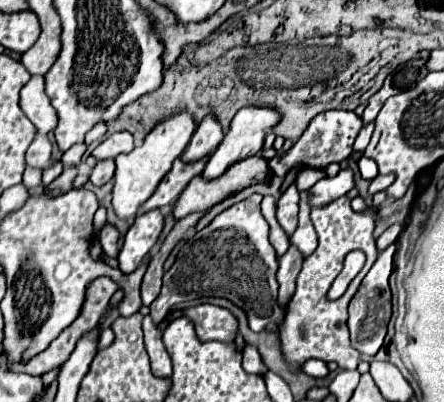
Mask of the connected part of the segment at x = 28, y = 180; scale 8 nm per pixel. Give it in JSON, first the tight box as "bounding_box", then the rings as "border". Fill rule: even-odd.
{"bounding_box":[24,165,42,189],"border":[[[26,165],[26,171],[24,171],[24,187],[26,189],[32,189],[32,187],[38,187],[40,185],[40,177],[42,177],[42,169],[36,169],[36,167],[30,167]]]}

